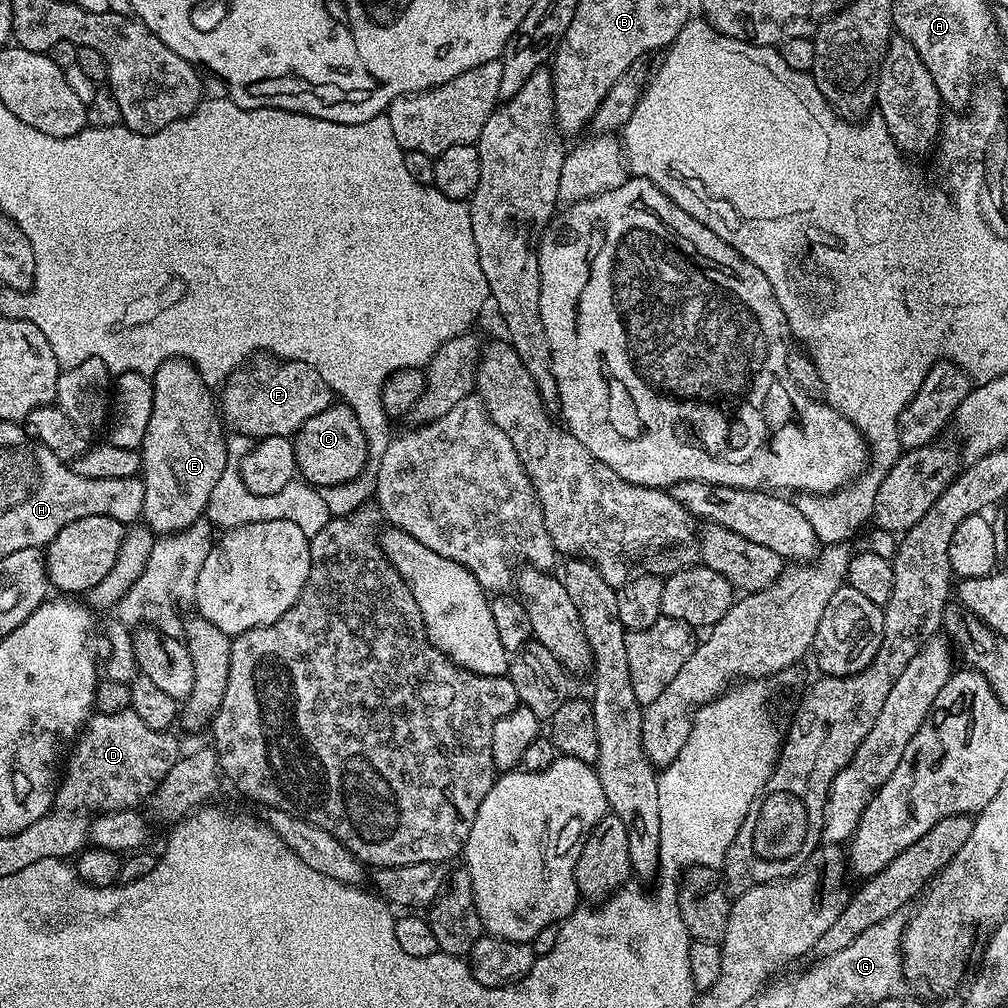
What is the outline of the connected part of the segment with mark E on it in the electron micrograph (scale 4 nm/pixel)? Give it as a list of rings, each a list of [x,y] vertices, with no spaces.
[[[167,360],[158,366],[158,370],[151,373],[151,381],[153,386],[153,409],[150,415],[150,422],[146,427],[145,440],[141,442],[138,449],[140,454],[140,466],[142,469],[142,479],[144,481],[144,514],[143,519],[146,521],[147,527],[151,528],[153,533],[160,536],[170,536],[174,532],[184,532],[195,520],[201,519],[208,511],[208,503],[210,502],[210,494],[214,490],[214,486],[218,486],[218,478],[222,478],[222,474],[230,466],[230,457],[228,455],[228,442],[226,439],[226,428],[222,423],[221,413],[218,411],[217,401],[214,399],[213,389],[198,374],[198,370],[188,360]]]

